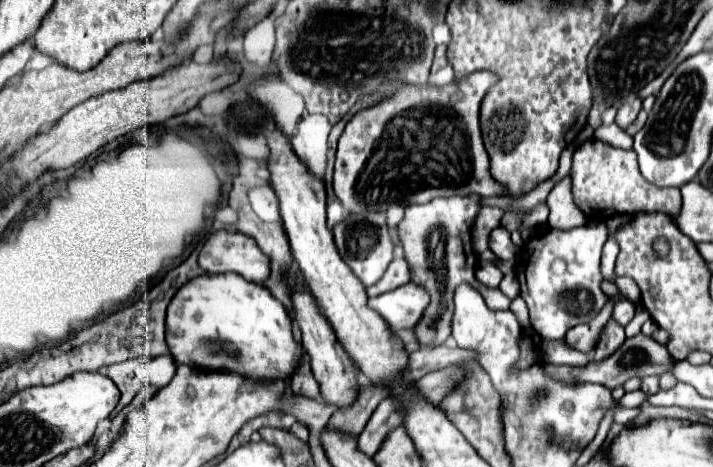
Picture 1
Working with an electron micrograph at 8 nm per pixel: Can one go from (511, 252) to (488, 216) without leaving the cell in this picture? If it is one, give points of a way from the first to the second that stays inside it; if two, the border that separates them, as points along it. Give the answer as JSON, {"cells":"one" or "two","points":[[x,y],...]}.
{"cells":"two","points":[[496,259],[495,254],[493,254],[493,251],[489,248],[488,241],[489,236],[491,236],[491,232],[495,230],[495,228],[500,226]]}

